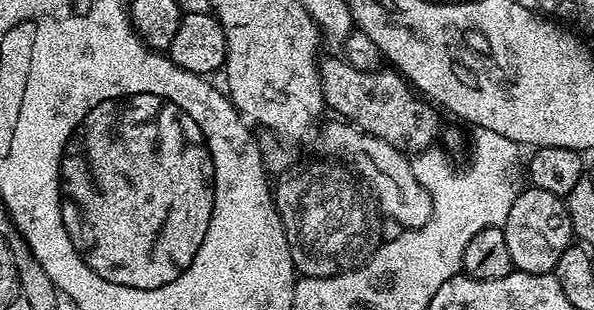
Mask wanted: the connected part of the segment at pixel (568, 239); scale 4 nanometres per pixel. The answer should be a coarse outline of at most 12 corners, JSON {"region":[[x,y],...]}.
{"region":[[518,192],[503,227],[519,272],[552,273],[575,240],[564,199]]}

